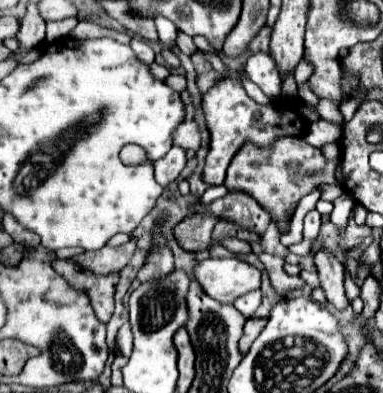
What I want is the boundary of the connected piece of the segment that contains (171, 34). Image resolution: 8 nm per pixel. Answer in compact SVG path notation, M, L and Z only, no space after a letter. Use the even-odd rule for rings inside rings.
M158 16L154 22L156 22L156 28L158 28L160 42L162 42L166 48L176 50L176 48L178 48L176 38L178 38L178 32L180 32L180 30L176 28L176 24L174 24L174 22L170 22L168 18L162 18L162 16Z

